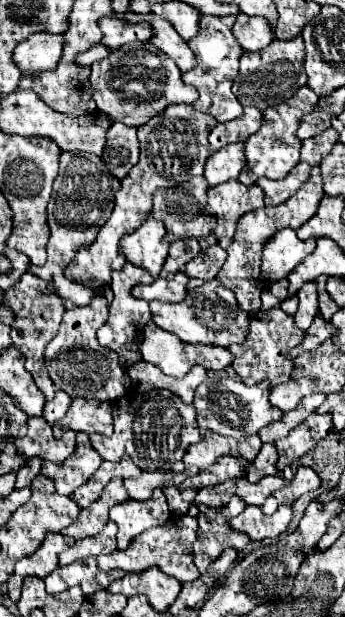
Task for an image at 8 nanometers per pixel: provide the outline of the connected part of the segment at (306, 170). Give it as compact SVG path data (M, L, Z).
M300 161L292 173L280 181L258 181L256 185L264 189L266 193L266 205L280 205L286 199L290 199L310 177L310 169L315 165L310 165L308 161Z

